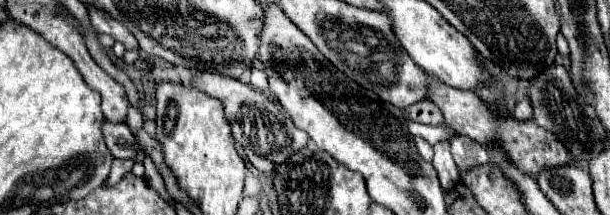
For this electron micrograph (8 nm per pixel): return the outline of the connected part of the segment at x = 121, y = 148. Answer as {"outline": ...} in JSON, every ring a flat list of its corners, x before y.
{"outline":[[102,122,102,134,106,148,114,154,114,158,134,158,138,152,136,142,132,140,132,132,126,124,118,122]]}

